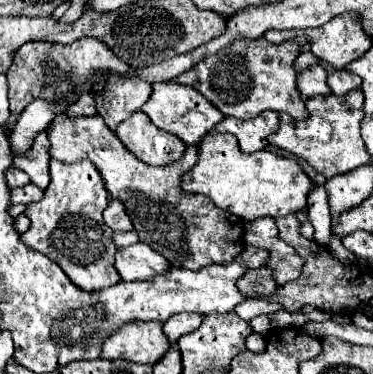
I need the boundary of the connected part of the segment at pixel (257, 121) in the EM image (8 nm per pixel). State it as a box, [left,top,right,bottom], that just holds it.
[214,111,278,153]

